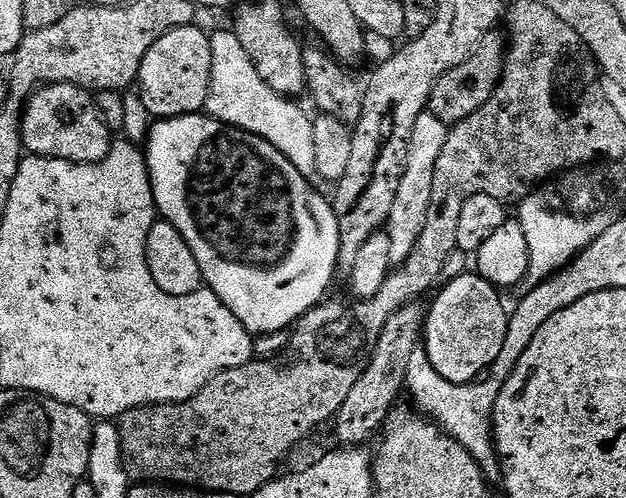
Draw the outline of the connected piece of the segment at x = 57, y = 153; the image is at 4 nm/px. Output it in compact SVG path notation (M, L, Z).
M52 82L32 93L23 107L21 129L28 155L77 164L103 162L113 141L113 131L105 124L94 97L83 87L64 82Z

